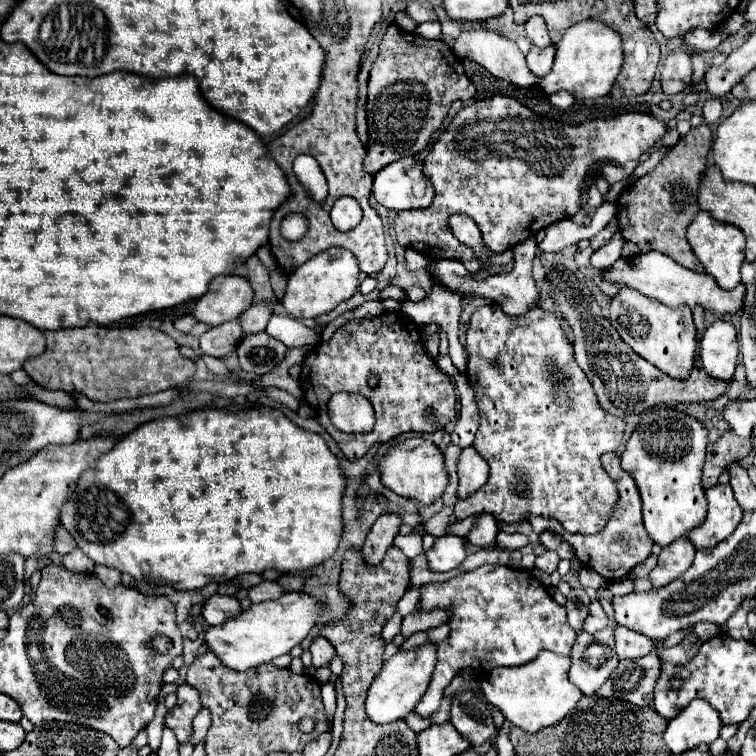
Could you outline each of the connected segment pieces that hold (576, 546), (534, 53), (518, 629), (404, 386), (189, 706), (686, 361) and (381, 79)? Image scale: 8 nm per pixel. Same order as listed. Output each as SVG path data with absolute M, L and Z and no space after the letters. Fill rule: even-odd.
M604 454L602 456L602 466L608 472L608 476L616 482L618 488L618 502L616 502L616 512L612 512L608 524L604 526L604 530L600 530L598 534L586 536L586 534L568 534L564 532L562 524L556 524L556 520L548 520L548 518L538 518L538 516L528 516L528 524L532 526L534 532L554 532L554 534L562 534L564 540L572 546L576 558L586 566L596 570L600 576L604 576L606 580L618 580L622 576L626 576L636 564L644 562L650 556L652 550L652 540L648 538L644 524L642 524L642 500L638 494L638 488L632 480L632 476L628 472L622 470L620 466L620 458L616 454Z
M548 46L548 48L532 48L532 50L526 54L528 68L530 68L538 78L544 78L544 76L550 72L550 68L552 68L554 54L556 54L556 48L554 48L554 46Z
M486 564L448 582L424 584L424 588L420 588L420 606L416 612L432 612L438 608L450 612L446 622L450 634L436 644L438 662L428 690L414 710L422 718L430 718L438 712L444 688L462 670L484 678L494 668L526 664L536 658L540 650L570 656L576 640L576 632L566 622L566 608L554 602L548 590L530 572L520 568Z
M400 310L382 312L378 318L350 320L340 326L328 342L312 348L302 362L300 388L304 390L306 402L316 410L322 428L326 428L350 460L364 456L372 444L386 444L404 432L442 430L456 416L456 390L452 380L426 354L418 324L412 324ZM372 374L378 380L376 386L368 382ZM336 392L356 392L370 400L376 412L376 424L370 434L344 434L332 426L326 404Z
M180 684L178 690L178 704L166 714L166 728L170 728L180 744L188 744L194 730L192 730L192 720L202 708L198 692L190 684Z
M624 288L610 304L612 326L620 338L644 360L666 372L674 380L688 380L696 368L698 332L690 308L668 308L658 300L652 300L632 288Z
M396 24L388 26L368 78L368 144L364 156L368 174L376 174L400 158L418 156L442 128L452 102L474 96L476 90L458 62L460 58L442 40L424 40Z

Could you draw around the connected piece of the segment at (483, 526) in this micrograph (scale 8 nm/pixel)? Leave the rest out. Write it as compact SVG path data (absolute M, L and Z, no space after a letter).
M482 514L476 524L472 526L468 540L470 544L478 548L494 548L496 546L496 536L498 536L498 524L492 514Z

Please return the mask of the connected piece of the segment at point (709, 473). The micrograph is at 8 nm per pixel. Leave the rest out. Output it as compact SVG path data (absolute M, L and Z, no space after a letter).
M726 430L716 442L708 444L704 476L702 476L704 488L716 486L718 478L726 470L726 466L734 464L736 460L746 458L750 452L752 452L750 438L738 438L732 430Z

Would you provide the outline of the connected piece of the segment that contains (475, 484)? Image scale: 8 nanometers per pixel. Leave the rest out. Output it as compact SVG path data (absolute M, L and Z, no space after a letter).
M472 446L464 448L460 452L458 478L460 478L460 482L458 482L458 496L460 498L472 496L488 480L488 464Z

